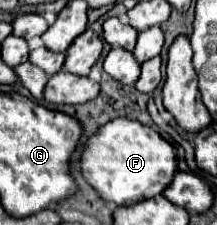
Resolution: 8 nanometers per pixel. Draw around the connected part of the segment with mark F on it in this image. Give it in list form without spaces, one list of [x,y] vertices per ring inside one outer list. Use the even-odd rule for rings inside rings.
[[[120,117],[102,125],[100,131],[88,139],[82,153],[82,173],[104,201],[118,207],[136,205],[138,201],[146,201],[166,191],[170,177],[178,173],[176,147],[152,127]]]

